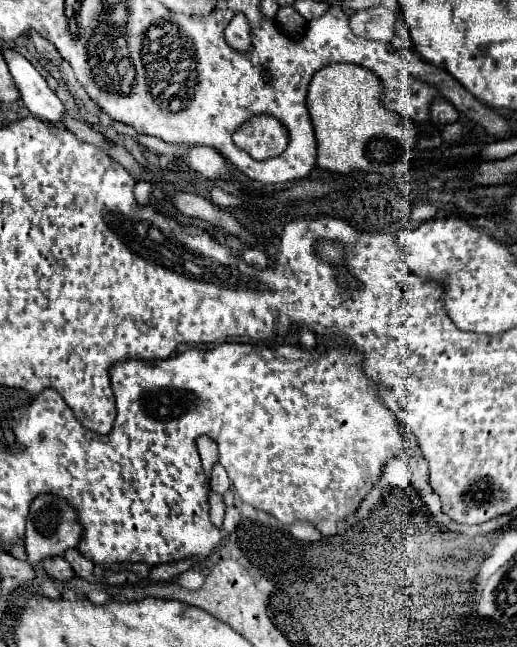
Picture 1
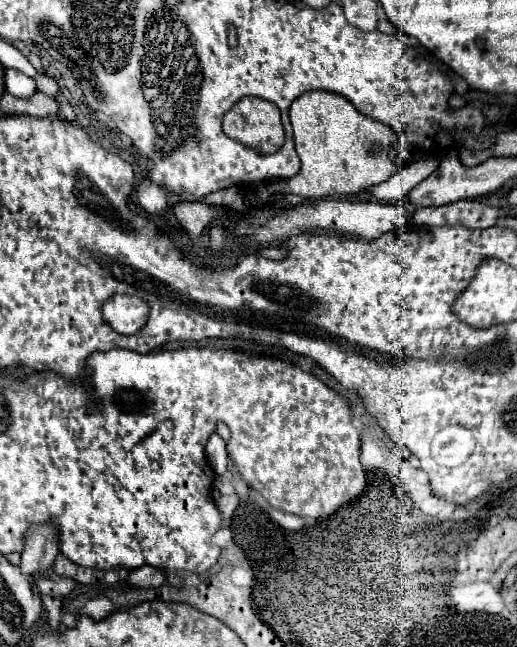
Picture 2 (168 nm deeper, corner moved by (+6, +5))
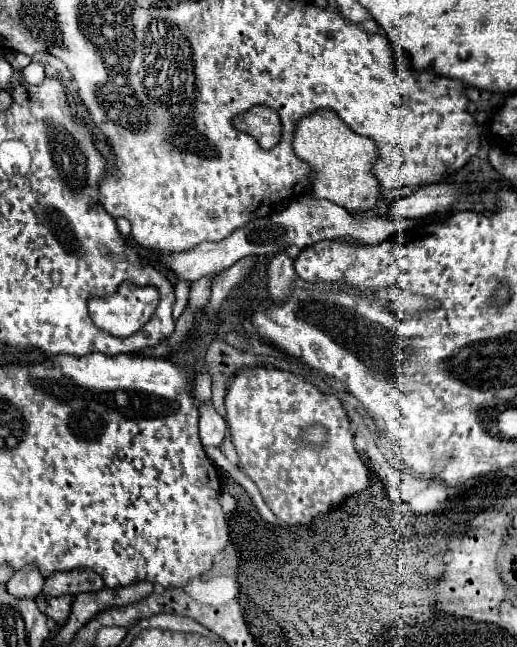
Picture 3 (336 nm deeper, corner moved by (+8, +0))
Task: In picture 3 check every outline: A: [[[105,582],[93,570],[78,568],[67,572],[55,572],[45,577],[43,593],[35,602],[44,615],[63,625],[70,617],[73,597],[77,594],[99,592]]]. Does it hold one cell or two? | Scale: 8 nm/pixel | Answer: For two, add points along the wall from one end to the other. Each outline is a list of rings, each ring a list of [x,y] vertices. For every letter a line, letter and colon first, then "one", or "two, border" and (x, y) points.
A: two, border (43, 594), (59, 595), (70, 593), (73, 596)

